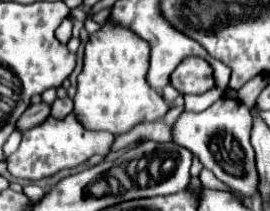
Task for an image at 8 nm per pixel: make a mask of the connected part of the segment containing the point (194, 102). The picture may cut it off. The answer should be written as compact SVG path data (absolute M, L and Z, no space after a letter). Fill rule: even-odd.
M216 87L216 89L210 89L210 91L202 93L202 95L184 95L184 101L186 101L184 109L186 109L186 111L204 111L204 109L208 109L214 101L218 101L222 95L224 95L224 91L218 89L218 87Z

